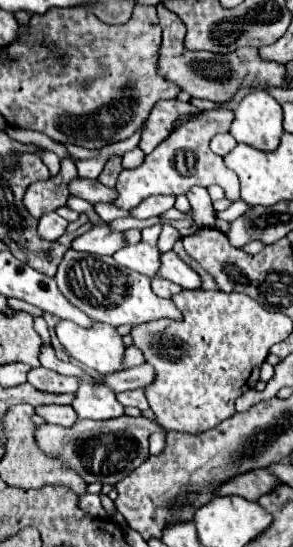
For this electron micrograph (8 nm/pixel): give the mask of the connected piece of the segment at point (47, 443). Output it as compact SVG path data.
M119 416L111 420L77 420L71 428L63 428L59 424L41 424L35 428L37 446L51 458L61 460L67 468L75 470L83 476L85 482L101 482L101 484L117 484L137 466L141 466L149 458L149 434L161 432L155 420L139 416Z

